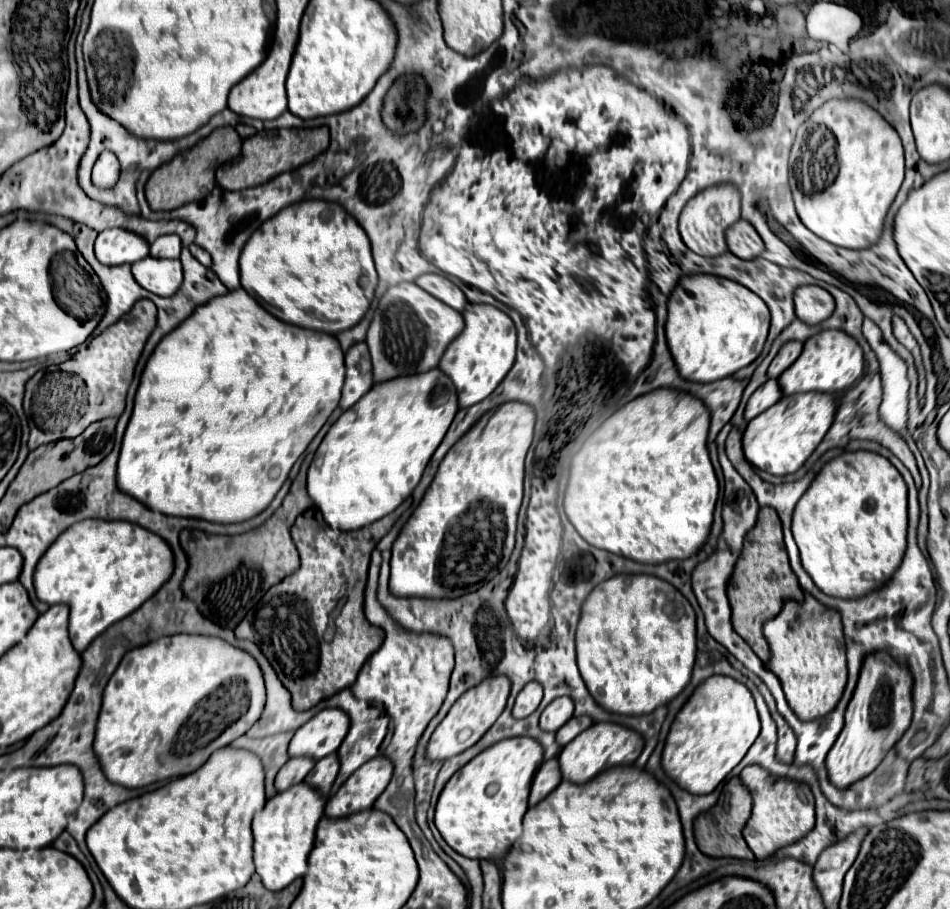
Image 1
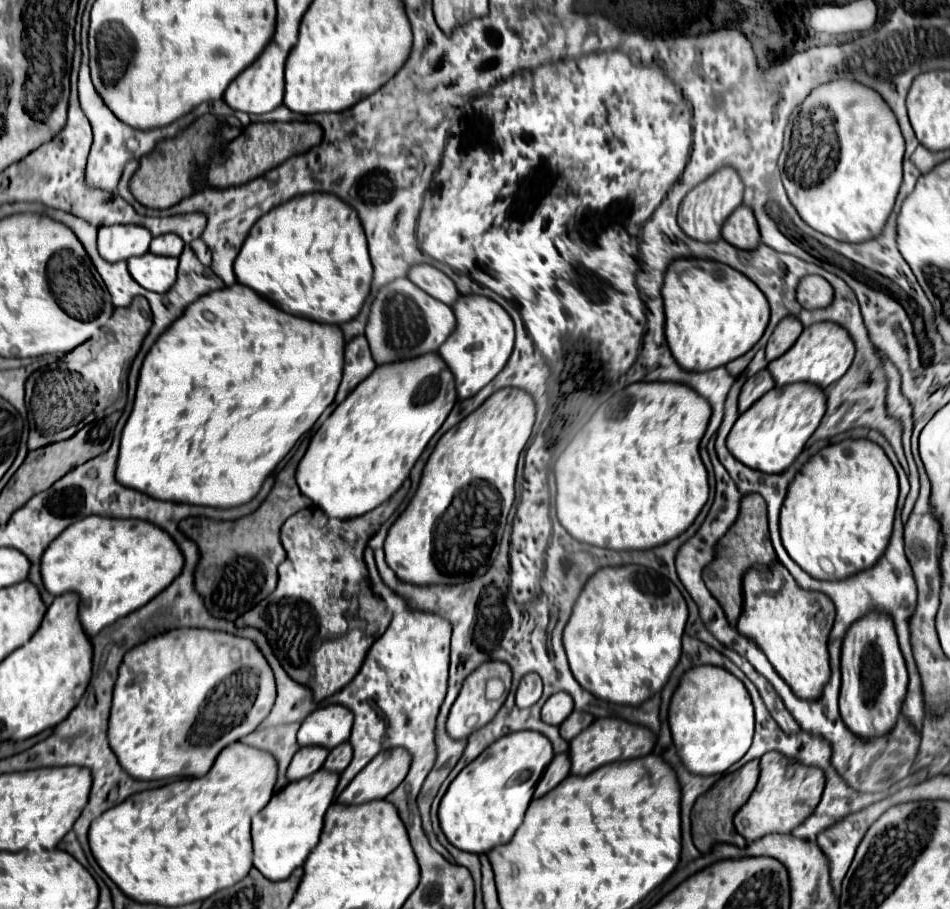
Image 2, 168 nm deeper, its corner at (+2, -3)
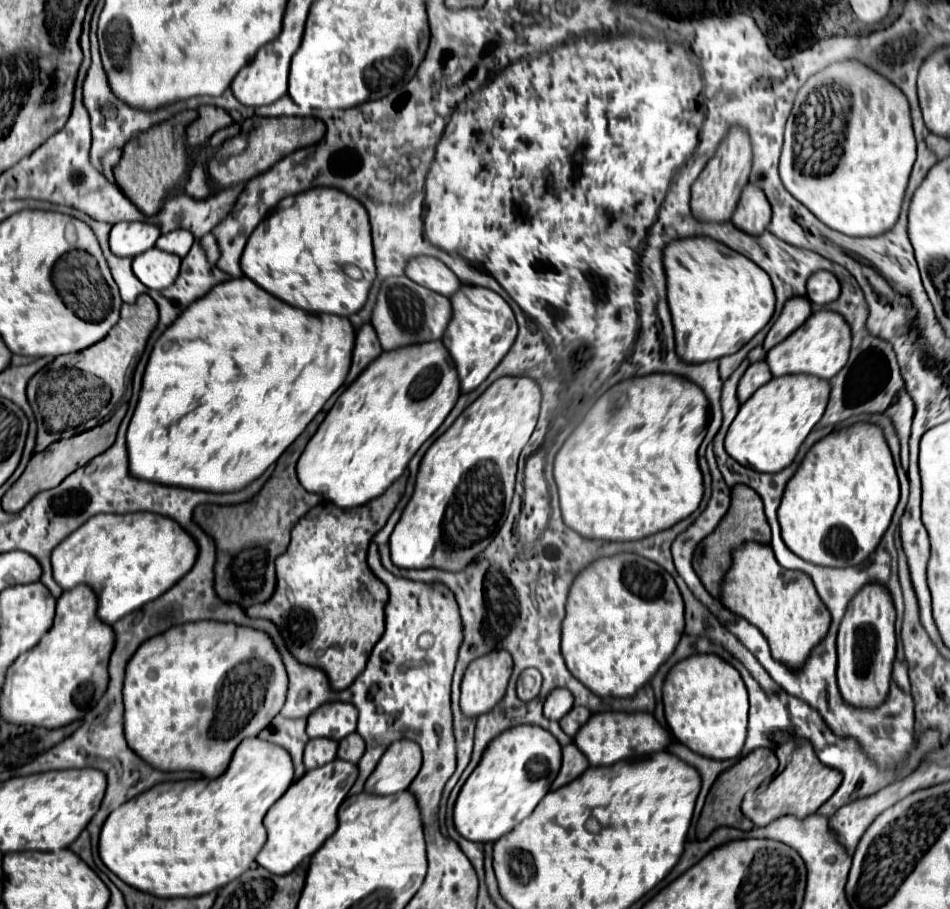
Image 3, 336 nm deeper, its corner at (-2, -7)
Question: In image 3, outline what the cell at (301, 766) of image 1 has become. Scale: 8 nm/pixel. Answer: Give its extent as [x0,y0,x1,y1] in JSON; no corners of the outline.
[303,740,337,770]

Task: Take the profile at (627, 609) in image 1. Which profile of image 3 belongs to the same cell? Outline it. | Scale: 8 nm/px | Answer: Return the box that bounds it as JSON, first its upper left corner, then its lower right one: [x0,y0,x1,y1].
[561,554,683,698]

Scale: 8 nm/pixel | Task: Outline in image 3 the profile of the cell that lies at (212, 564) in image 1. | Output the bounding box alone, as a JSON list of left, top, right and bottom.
[195,448,321,610]

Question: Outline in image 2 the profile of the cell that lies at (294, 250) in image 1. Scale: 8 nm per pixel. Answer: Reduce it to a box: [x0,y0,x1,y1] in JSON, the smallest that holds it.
[235,192,373,324]

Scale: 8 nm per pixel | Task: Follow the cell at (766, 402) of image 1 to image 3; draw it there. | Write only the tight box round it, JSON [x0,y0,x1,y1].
[737,362,771,404]

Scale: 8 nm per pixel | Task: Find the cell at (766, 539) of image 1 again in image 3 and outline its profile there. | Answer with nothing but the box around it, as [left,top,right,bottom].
[695,486,771,598]

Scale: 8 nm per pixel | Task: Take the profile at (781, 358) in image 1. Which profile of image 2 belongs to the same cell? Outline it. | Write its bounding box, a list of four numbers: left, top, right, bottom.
[765,316,803,360]

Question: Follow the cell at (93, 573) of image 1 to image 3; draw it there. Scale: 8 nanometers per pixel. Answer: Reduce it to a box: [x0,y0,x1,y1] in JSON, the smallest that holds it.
[51,512,197,624]

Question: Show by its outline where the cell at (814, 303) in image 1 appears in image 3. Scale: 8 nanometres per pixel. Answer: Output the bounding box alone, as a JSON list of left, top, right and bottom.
[807,272,839,306]

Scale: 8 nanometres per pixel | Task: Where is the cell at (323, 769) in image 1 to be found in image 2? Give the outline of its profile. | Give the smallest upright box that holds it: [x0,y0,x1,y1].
[323,742,353,774]

